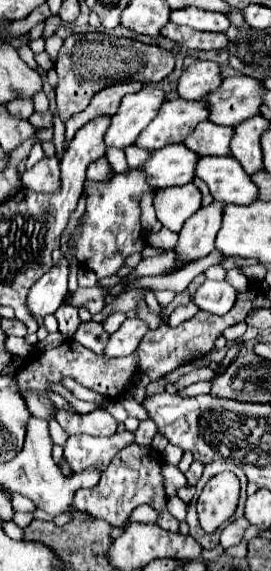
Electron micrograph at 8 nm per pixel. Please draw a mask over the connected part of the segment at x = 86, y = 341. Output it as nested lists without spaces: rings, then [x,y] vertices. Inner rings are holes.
[[[89,320],[87,324],[83,322],[75,336],[73,336],[77,342],[81,342],[85,348],[93,350],[97,356],[105,358],[105,346],[107,346],[107,340],[109,340],[109,334],[103,330],[101,324],[95,324],[93,320]]]

